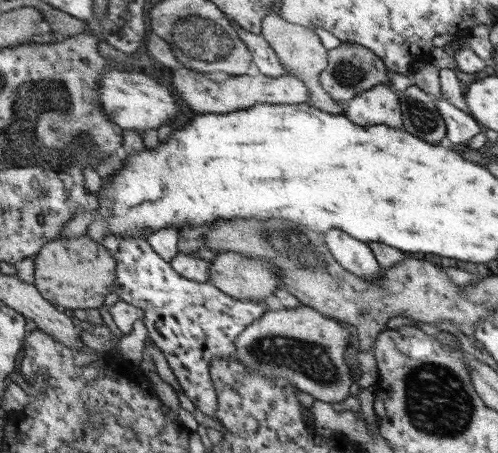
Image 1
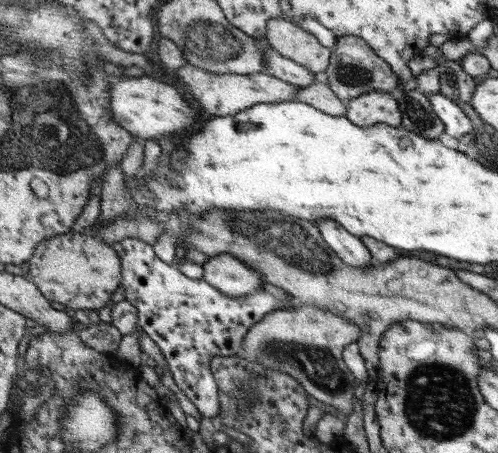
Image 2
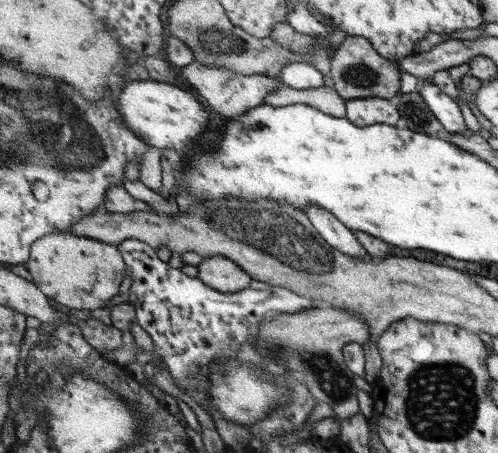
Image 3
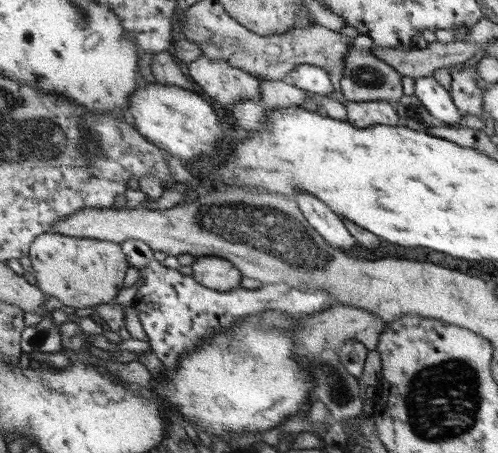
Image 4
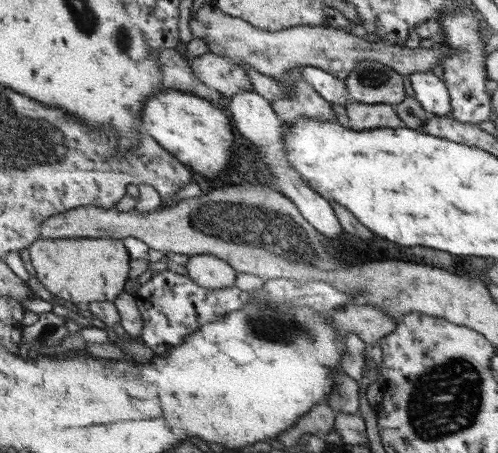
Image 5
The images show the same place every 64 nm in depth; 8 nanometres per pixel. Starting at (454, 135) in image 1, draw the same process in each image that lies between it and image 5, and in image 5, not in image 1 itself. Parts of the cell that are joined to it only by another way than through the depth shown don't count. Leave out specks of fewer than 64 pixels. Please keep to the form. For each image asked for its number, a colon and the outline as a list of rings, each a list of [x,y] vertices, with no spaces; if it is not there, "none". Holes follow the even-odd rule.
2: [[[435,92],[435,94],[429,94],[433,106],[435,106],[435,112],[437,116],[441,118],[441,122],[447,126],[447,134],[453,136],[453,138],[463,138],[465,134],[471,134],[475,132],[475,126],[471,122],[471,118],[467,118],[467,114],[463,112],[463,108],[453,102],[451,98]]]
3: [[[423,82],[421,88],[421,96],[429,104],[435,118],[443,124],[445,132],[467,132],[467,122],[463,118],[461,106],[451,96],[447,96],[445,92],[441,92],[439,86],[429,82]]]
4: [[[433,76],[417,78],[417,96],[431,112],[431,116],[437,118],[441,124],[445,126],[463,124],[463,118],[461,118],[459,106],[453,100],[453,94],[447,92]]]
5: [[[417,72],[409,76],[413,80],[415,98],[423,108],[437,118],[453,118],[453,98],[447,82],[443,82],[433,72]]]

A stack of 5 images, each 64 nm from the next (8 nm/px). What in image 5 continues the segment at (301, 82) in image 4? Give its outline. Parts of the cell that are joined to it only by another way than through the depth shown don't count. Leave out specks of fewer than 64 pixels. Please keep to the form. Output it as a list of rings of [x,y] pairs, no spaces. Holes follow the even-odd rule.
[[[305,66],[303,76],[305,76],[305,82],[309,82],[317,92],[321,92],[325,96],[325,100],[329,100],[335,106],[339,106],[339,104],[347,106],[347,100],[353,98],[349,94],[349,86],[347,86],[345,78],[337,78],[335,74],[325,72],[323,68]]]

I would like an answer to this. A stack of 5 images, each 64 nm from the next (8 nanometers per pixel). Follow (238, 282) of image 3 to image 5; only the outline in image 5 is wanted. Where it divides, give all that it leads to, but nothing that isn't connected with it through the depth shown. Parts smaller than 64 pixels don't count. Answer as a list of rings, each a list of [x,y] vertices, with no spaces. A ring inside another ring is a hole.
[[[193,256],[187,264],[189,276],[203,288],[235,288],[237,268],[217,256]]]

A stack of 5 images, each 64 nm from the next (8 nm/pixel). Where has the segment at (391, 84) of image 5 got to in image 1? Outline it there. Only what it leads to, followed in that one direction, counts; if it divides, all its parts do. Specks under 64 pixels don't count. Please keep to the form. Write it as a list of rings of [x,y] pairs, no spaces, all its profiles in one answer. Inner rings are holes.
[[[345,42],[343,46],[329,50],[329,66],[321,74],[321,84],[337,102],[351,102],[359,94],[369,92],[375,86],[381,86],[381,84],[391,86],[387,72],[389,72],[387,64],[381,58],[377,58],[369,48],[357,42]]]

